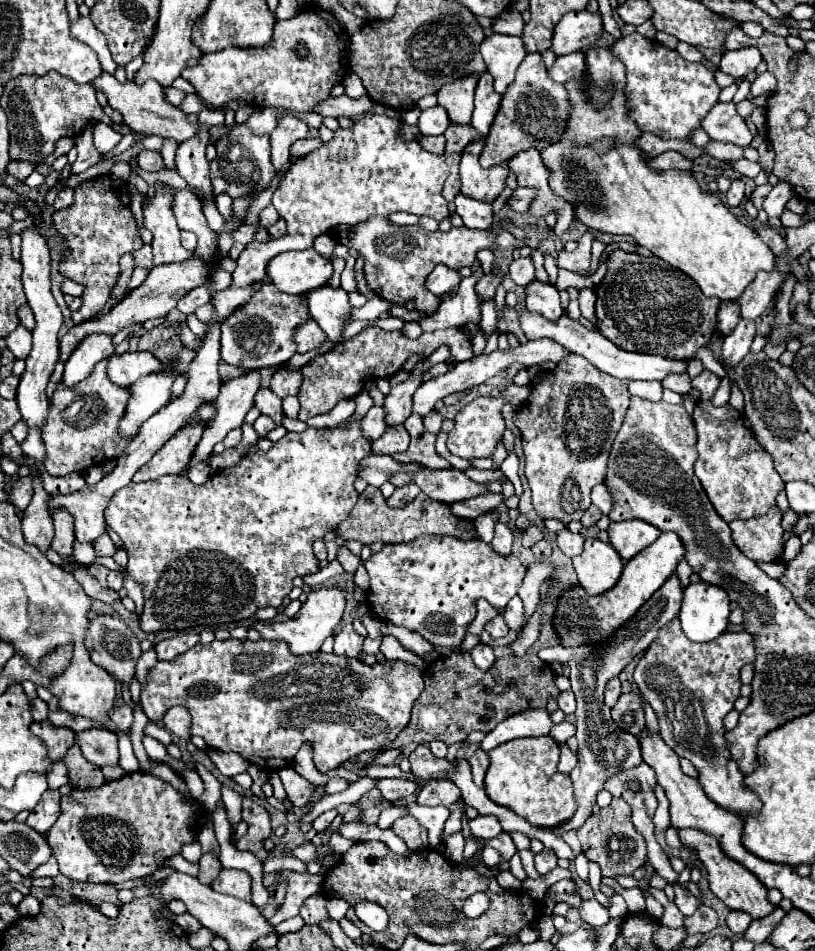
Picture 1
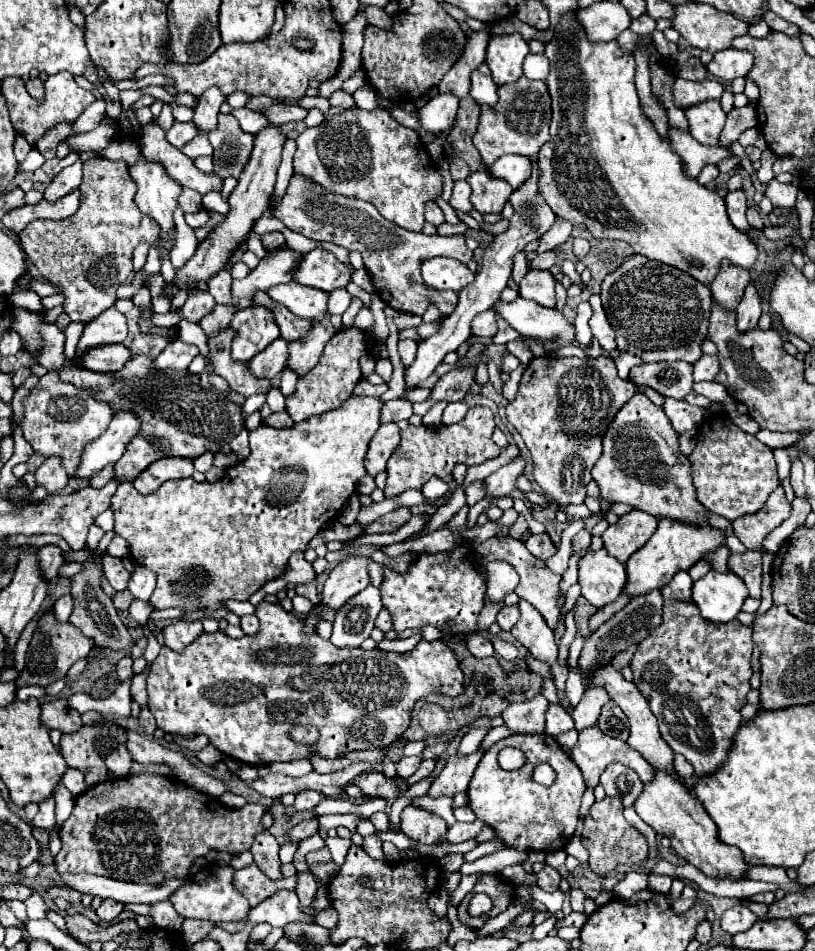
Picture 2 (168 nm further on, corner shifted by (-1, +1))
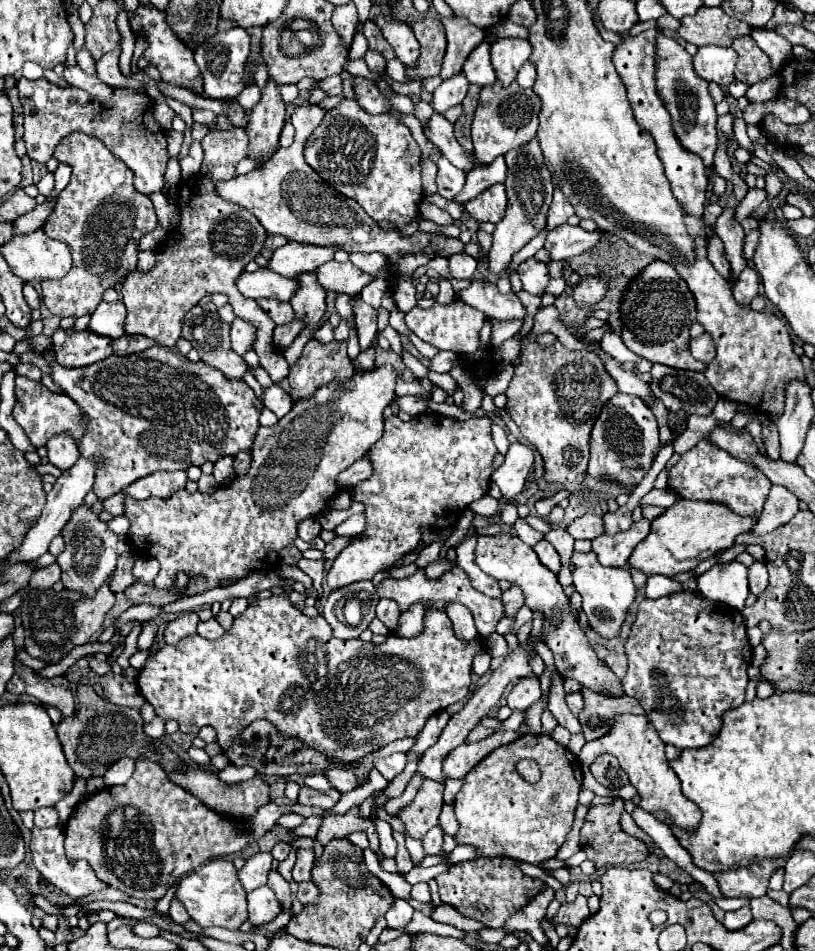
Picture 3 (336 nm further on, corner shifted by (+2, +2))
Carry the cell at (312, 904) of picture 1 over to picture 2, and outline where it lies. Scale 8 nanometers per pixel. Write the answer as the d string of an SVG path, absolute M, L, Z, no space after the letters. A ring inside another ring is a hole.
M300 872L300 874L296 874L296 878L298 878L296 894L300 898L300 904L302 906L312 906L314 896L316 896L316 890L318 890L316 878L310 872Z

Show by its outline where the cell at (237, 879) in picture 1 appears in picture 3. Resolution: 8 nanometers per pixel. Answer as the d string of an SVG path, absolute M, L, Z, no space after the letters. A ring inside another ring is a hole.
M257 853L245 861L243 869L239 871L239 881L247 893L257 887L263 887L267 883L267 873L269 873L271 861L273 861L273 857L269 853Z

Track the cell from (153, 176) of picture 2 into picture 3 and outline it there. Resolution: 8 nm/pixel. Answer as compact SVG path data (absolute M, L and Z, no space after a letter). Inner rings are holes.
M21 77L17 81L21 109L25 117L25 147L27 155L37 163L47 163L53 157L53 149L69 133L87 133L97 137L107 149L125 161L125 165L135 173L135 189L143 195L153 195L163 189L163 175L167 169L167 139L165 131L153 119L153 101L143 91L115 89L111 99L97 99L85 91L71 87L61 89L49 83L45 77L31 81Z

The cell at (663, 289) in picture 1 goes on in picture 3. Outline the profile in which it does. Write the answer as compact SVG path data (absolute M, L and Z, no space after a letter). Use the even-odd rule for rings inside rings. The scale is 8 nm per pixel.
M653 261L645 267L645 273L641 277L635 277L635 281L629 283L627 291L623 293L621 301L621 339L627 349L631 349L635 355L651 361L669 365L675 369L689 369L689 371L703 371L705 363L693 359L689 353L689 329L695 323L697 307L693 301L693 293L689 293L689 287L681 277L677 277L677 271L673 265L665 261Z

